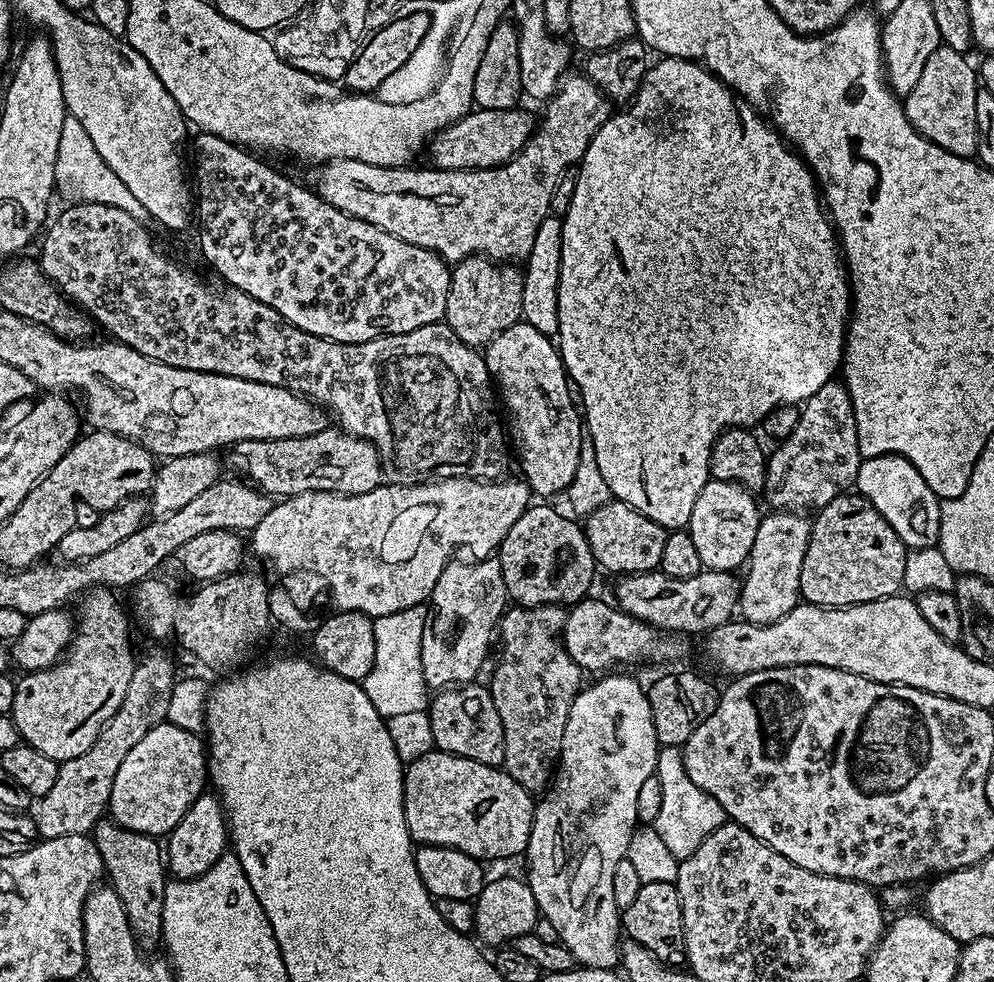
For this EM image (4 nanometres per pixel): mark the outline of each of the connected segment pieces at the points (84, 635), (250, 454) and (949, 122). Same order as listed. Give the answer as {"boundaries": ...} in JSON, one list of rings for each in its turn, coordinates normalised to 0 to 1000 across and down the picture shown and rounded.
{"boundaries":[[[[107,599],[92,600],[79,612],[80,631],[78,627],[68,663],[51,680],[16,692],[12,734],[21,755],[46,768],[46,772],[63,776],[87,768],[127,711],[127,699],[131,699],[139,668],[133,665],[130,624],[125,624],[117,607],[116,602]]],[[[338,434],[324,437],[308,446],[284,446],[283,448],[244,448],[232,453],[227,473],[234,477],[238,486],[253,491],[275,507],[289,507],[309,501],[337,501],[340,505],[368,503],[382,496],[386,489],[386,474],[382,471],[380,458],[370,448],[343,438]]],[[[942,49],[932,62],[920,92],[908,99],[907,105],[911,120],[933,143],[948,149],[948,153],[956,153],[956,157],[978,161],[983,158],[981,98],[984,73],[979,66],[978,69],[974,66],[974,59],[971,54],[959,49]]]]}

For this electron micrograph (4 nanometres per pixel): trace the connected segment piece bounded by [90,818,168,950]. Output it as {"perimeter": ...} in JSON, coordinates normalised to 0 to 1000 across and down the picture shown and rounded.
{"perimeter":[[[112,833],[101,834],[91,850],[101,867],[108,899],[119,910],[119,914],[123,914],[123,923],[127,923],[127,935],[137,960],[145,967],[160,962],[165,951],[163,923],[169,901],[162,856],[156,851],[127,845]]]}

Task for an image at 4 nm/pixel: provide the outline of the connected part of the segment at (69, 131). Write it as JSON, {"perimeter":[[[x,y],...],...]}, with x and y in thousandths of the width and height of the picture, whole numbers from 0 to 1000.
{"perimeter":[[[70,117],[62,124],[62,141],[58,145],[54,181],[56,196],[69,200],[69,205],[115,210],[119,214],[127,214],[127,218],[139,225],[150,223],[147,210],[143,210],[143,206],[139,206],[139,202],[135,202],[135,198],[131,198],[131,192],[123,186],[123,181],[119,181],[119,177],[115,177],[115,173],[111,173],[111,169],[103,165],[103,157],[99,157],[99,152],[95,149],[91,136],[87,136],[82,124]]]}

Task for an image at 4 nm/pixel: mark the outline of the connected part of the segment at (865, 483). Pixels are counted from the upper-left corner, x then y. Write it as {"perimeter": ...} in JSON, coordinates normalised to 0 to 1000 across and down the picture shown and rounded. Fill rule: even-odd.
{"perimeter":[[[896,460],[895,462],[866,467],[859,497],[864,504],[870,505],[876,511],[879,519],[883,519],[883,523],[887,523],[887,527],[891,527],[891,532],[895,532],[899,544],[903,544],[903,548],[910,558],[922,559],[945,555],[946,514],[948,510],[945,505],[940,503],[940,499],[936,499],[936,495],[932,495],[932,487],[928,487],[928,483],[924,483],[924,479],[911,466]]]}

